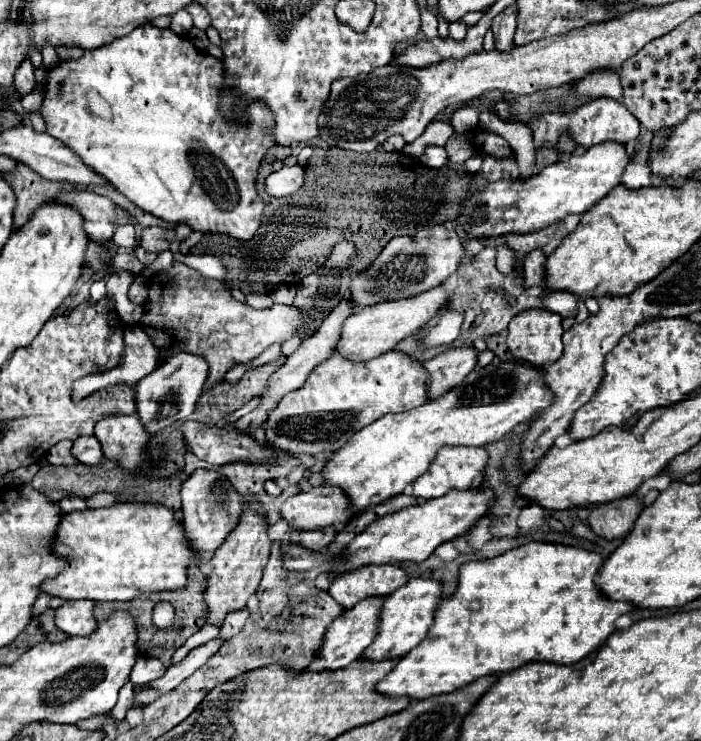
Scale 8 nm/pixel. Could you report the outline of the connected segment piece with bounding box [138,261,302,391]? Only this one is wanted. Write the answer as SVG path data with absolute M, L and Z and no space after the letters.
M174 261L172 267L162 269L150 277L148 303L140 319L140 327L148 333L154 347L160 349L160 361L170 359L172 343L180 343L180 349L192 355L200 355L208 363L208 379L204 391L224 381L228 369L238 363L252 363L274 341L286 341L294 337L300 325L302 313L296 307L274 305L272 309L252 309L232 297L220 281L200 275L196 269Z

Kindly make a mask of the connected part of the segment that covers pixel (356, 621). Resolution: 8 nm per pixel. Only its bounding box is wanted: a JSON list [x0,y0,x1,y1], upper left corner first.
[318,597,384,671]

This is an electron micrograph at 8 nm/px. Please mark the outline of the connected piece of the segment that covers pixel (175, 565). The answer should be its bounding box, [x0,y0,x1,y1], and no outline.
[40,503,198,601]

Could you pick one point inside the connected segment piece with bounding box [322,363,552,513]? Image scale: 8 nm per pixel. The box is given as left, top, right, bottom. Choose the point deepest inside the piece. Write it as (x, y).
(376, 464)

